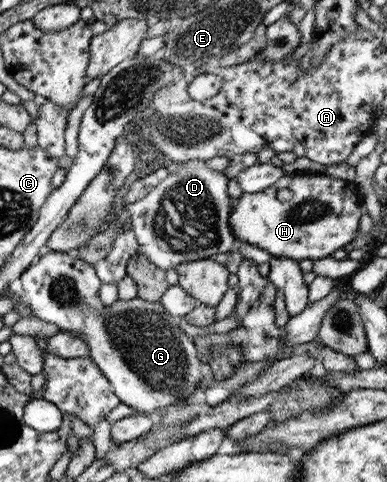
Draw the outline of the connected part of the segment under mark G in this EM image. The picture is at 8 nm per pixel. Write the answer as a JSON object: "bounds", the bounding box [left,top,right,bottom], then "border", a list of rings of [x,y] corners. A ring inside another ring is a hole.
{"bounds":[20,250,207,414],"border":[[[44,250],[20,275],[20,299],[30,309],[31,315],[46,323],[53,323],[59,331],[69,331],[79,335],[87,345],[87,355],[102,372],[110,384],[111,390],[120,402],[140,414],[152,414],[156,409],[172,407],[169,405],[201,403],[205,388],[200,388],[199,381],[207,375],[200,363],[199,349],[193,340],[179,328],[179,317],[164,311],[159,302],[148,303],[138,298],[126,301],[116,300],[107,307],[98,298],[101,282],[93,271],[93,266],[78,259],[75,254]]]}

